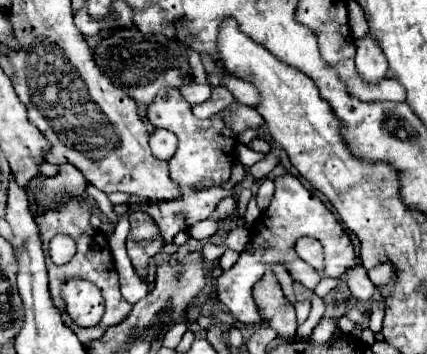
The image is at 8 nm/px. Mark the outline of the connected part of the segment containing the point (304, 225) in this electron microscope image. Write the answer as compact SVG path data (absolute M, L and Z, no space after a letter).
M284 174L278 176L274 180L276 184L276 192L274 198L270 202L270 206L262 212L262 216L250 226L250 242L248 248L240 252L238 262L222 272L222 276L216 282L216 290L218 290L218 300L228 306L228 310L234 314L234 318L242 324L260 324L264 318L260 316L260 310L252 298L252 288L254 284L264 276L266 270L272 270L274 264L282 264L288 274L302 284L306 290L314 290L316 284L320 282L320 274L306 264L294 250L294 244L298 238L302 236L312 236L316 240L320 240L320 244L324 246L324 256L326 256L326 276L340 276L346 270L350 270L356 264L356 256L354 256L354 246L346 234L346 230L342 228L342 224L334 218L334 214L322 204L322 200L318 196L314 196L312 192L308 192L302 182L292 176L292 174Z

